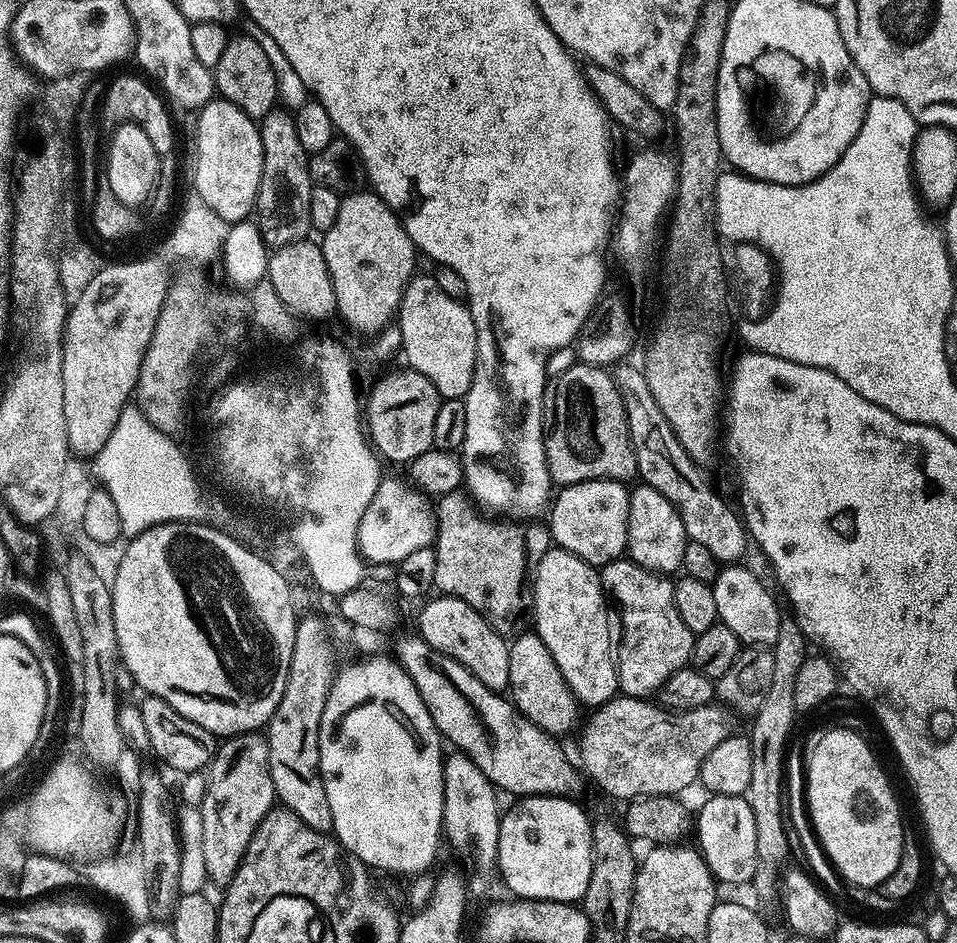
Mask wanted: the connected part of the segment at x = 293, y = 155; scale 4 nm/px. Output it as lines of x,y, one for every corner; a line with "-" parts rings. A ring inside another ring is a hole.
277,106
259,121
262,138
262,182
258,186
254,220
269,249
290,246
309,239
313,231
310,222
310,194
314,187
308,169
310,153
298,142
296,118
291,111

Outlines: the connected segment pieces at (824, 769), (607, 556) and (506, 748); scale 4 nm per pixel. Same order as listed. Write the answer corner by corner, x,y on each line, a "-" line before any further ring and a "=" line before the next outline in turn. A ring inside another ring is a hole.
843,726
832,728
812,748
808,756
808,812
816,827
816,836
824,847
832,864
845,876
849,885
875,888
898,866
898,858
904,849
906,833
900,821
900,804
892,793
892,784
876,761
872,748
859,732
852,732
=
587,480
581,484
561,487
551,501
552,517
548,520
552,527
552,536
556,539
553,540
555,547
565,548
567,552
582,558
582,562
591,564
597,570
621,559
628,546
628,494
629,489
618,480
=
412,634
405,640
396,644
395,659
403,668
406,675
414,682
434,726
439,730
441,737
453,745
453,749
459,750
490,778
490,782
501,793
509,792
512,798
523,798
525,796
567,796
569,798
579,797
579,792
584,788
585,777
581,769
568,761
561,742
555,735
538,727
530,718
526,717
516,708
515,704
507,695
490,690
466,666
462,666
454,658
434,650
426,641
420,639
419,635

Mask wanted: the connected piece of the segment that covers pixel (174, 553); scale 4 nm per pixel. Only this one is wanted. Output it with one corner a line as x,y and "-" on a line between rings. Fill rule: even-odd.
174,520
170,524
159,524
127,541
128,549
120,556
116,577
111,577
112,605
114,606
114,630
120,647
119,659
129,668
137,689
150,696
162,698
182,718
198,722
207,732
217,738
241,736
243,732
254,732
267,725
275,708
282,701
286,690
287,676
290,674
291,656
294,654
297,614
290,604
290,590
286,578
274,568
258,551
251,552
247,543
240,543
235,537
219,527
211,528
208,522
185,522

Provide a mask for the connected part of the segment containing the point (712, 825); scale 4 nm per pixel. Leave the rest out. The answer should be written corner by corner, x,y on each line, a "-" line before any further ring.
709,795
694,820
694,836
700,839
698,851
708,863
708,869
721,885
745,884
756,872
758,846
754,835
754,813
743,796

